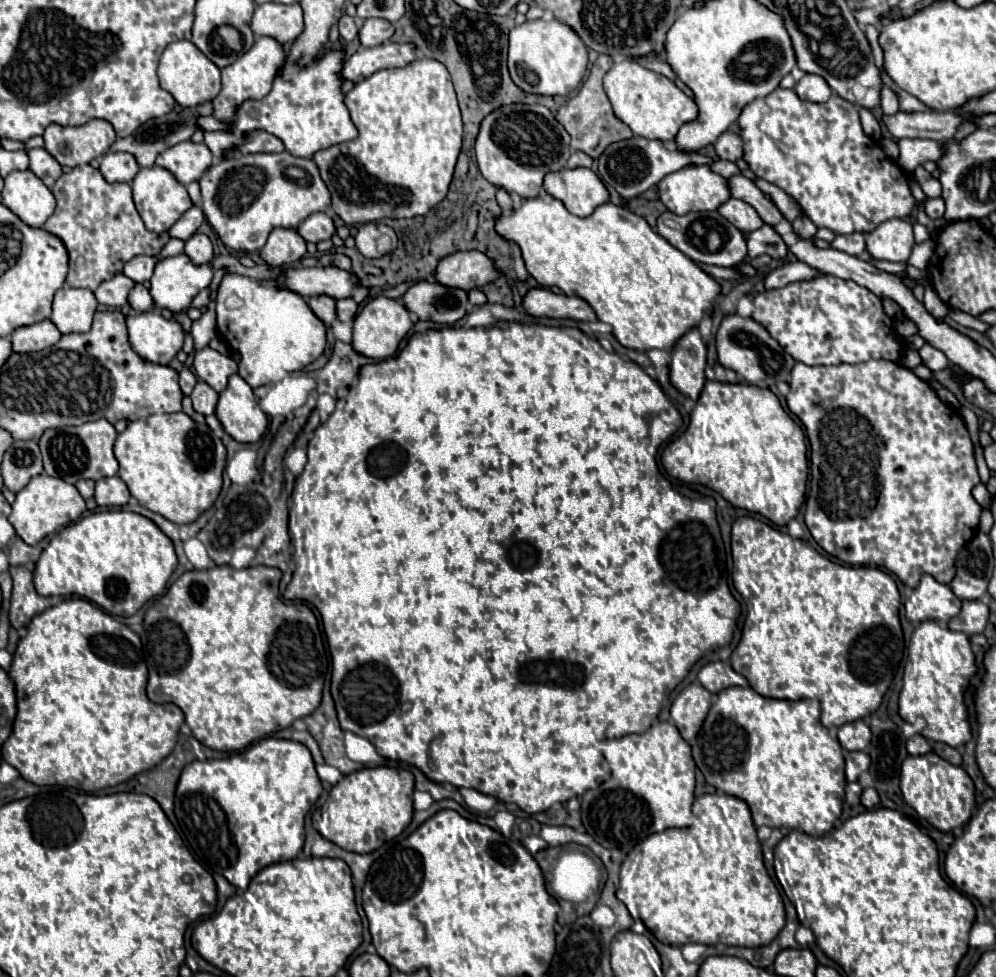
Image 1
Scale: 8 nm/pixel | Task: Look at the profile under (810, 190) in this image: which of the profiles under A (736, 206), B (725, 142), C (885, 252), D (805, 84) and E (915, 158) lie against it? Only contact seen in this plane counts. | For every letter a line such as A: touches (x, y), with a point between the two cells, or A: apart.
A: apart
B: touches (742, 144)
C: touches (883, 221)
D: touches (811, 101)
E: touches (902, 168)

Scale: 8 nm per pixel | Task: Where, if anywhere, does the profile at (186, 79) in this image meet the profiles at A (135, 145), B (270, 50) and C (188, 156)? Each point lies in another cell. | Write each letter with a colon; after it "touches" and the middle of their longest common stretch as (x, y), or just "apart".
A: touches (195, 105)
B: touches (221, 85)
C: apart

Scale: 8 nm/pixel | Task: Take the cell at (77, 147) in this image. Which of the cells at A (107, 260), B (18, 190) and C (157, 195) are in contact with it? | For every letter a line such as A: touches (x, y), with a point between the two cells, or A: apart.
A: touches (80, 164)
B: apart
C: apart

